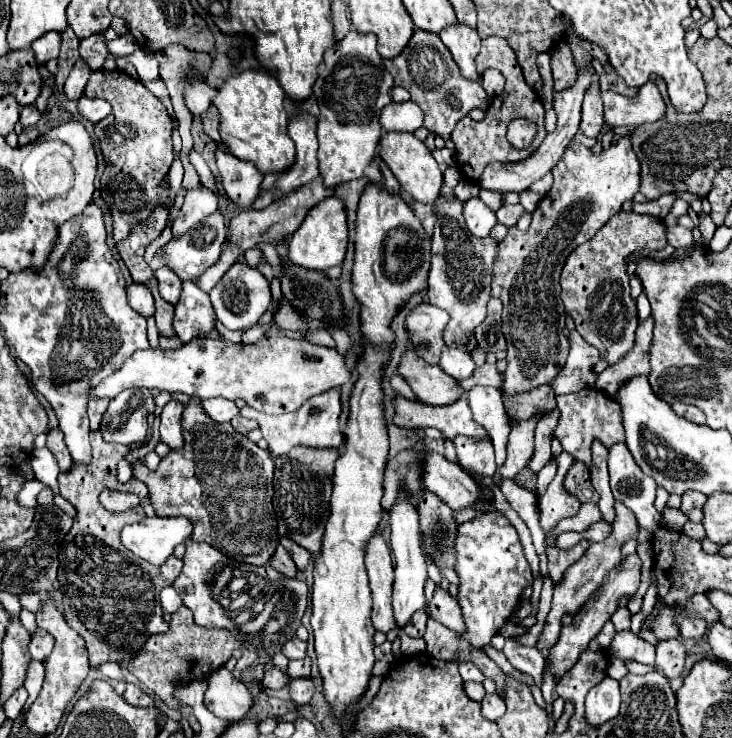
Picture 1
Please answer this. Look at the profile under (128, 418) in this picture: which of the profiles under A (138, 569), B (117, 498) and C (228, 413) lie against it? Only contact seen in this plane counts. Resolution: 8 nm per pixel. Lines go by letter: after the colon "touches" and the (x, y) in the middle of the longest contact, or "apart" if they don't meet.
A: touches (111, 441)
B: apart
C: apart

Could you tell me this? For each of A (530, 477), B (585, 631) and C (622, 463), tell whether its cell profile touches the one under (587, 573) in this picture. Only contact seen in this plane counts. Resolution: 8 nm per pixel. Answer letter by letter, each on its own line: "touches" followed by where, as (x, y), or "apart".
A: apart
B: touches (598, 588)
C: touches (635, 517)

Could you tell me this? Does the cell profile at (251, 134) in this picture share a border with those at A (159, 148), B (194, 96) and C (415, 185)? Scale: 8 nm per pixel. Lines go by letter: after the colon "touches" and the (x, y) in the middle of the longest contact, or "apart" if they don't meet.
A: apart
B: touches (214, 96)
C: apart

